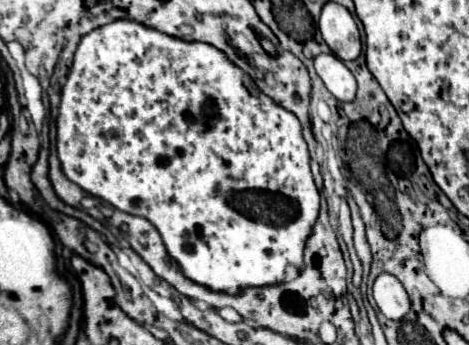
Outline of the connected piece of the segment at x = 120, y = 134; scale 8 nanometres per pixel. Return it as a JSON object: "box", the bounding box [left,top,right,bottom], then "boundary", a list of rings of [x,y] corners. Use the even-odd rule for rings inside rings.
{"box":[57,19,321,295],"boundary":[[[119,19],[119,21],[113,21],[113,23],[109,23],[109,25],[103,25],[103,27],[99,27],[99,29],[95,29],[95,31],[91,31],[91,33],[87,33],[87,35],[85,35],[85,37],[83,37],[83,39],[81,39],[81,41],[79,41],[79,47],[77,47],[77,51],[75,51],[75,59],[73,59],[73,65],[71,65],[71,69],[69,69],[69,77],[67,77],[67,83],[65,83],[65,87],[63,87],[63,91],[61,91],[61,113],[59,113],[59,117],[57,117],[57,155],[59,155],[59,161],[61,161],[61,167],[63,167],[63,173],[65,173],[65,177],[67,177],[67,179],[69,179],[69,181],[73,181],[73,183],[75,183],[75,185],[79,185],[79,187],[81,187],[81,189],[83,189],[83,191],[85,191],[85,193],[89,193],[89,195],[93,195],[93,197],[97,197],[97,199],[101,199],[101,201],[105,201],[105,203],[109,203],[109,205],[113,205],[113,207],[115,207],[115,209],[119,209],[119,211],[125,211],[125,213],[131,213],[131,215],[139,215],[139,217],[143,217],[143,219],[147,219],[147,221],[151,221],[151,223],[153,223],[153,225],[155,225],[155,227],[157,227],[157,231],[159,231],[159,233],[161,233],[161,237],[163,237],[163,243],[165,243],[165,249],[167,249],[167,253],[169,253],[169,257],[171,257],[171,259],[175,259],[175,261],[177,261],[177,265],[179,265],[179,271],[181,271],[181,273],[183,273],[183,275],[185,275],[185,277],[187,277],[187,279],[189,279],[189,281],[193,281],[193,283],[199,283],[199,285],[203,285],[203,287],[207,287],[207,289],[211,289],[211,291],[215,291],[215,293],[227,293],[227,295],[239,295],[239,293],[243,293],[243,291],[245,291],[245,289],[247,289],[247,287],[267,287],[267,285],[279,285],[279,283],[283,283],[283,281],[285,281],[285,269],[287,269],[287,265],[295,265],[295,267],[297,267],[297,269],[303,269],[303,265],[305,265],[305,263],[303,263],[303,251],[305,251],[305,245],[307,245],[307,239],[309,239],[309,237],[311,237],[311,233],[313,233],[313,225],[315,225],[315,223],[301,223],[301,221],[303,221],[303,219],[305,219],[305,221],[307,221],[307,217],[305,217],[305,215],[303,215],[303,213],[311,213],[311,215],[313,215],[313,213],[315,213],[315,217],[319,217],[319,201],[321,201],[321,199],[319,199],[319,191],[317,191],[317,187],[315,187],[315,181],[313,181],[313,173],[311,173],[311,157],[309,157],[309,149],[307,149],[307,143],[305,143],[305,139],[303,139],[303,131],[301,131],[301,123],[299,123],[299,119],[297,119],[297,115],[295,115],[295,113],[291,113],[291,111],[287,111],[287,109],[283,109],[283,107],[281,107],[281,105],[277,105],[277,103],[275,103],[275,101],[273,101],[273,99],[271,99],[271,97],[265,97],[265,95],[261,95],[261,91],[259,91],[259,87],[257,87],[257,85],[255,85],[255,83],[253,83],[253,79],[251,79],[251,77],[249,77],[249,75],[247,75],[247,73],[245,73],[245,71],[243,71],[243,69],[239,69],[239,67],[237,67],[237,65],[235,65],[235,63],[231,63],[231,61],[229,61],[229,59],[227,59],[227,55],[225,55],[225,53],[223,53],[223,51],[221,51],[221,49],[217,49],[217,47],[213,47],[213,45],[209,45],[209,43],[201,43],[201,41],[183,41],[183,39],[177,39],[177,37],[171,37],[171,35],[167,35],[167,33],[161,33],[161,31],[157,31],[157,29],[151,29],[151,27],[147,27],[147,25],[141,25],[141,23],[135,23],[135,21],[129,21],[129,19]],[[239,103],[247,103],[247,115],[239,115]],[[87,145],[91,145],[91,165],[85,165],[85,159],[87,159]],[[285,199],[289,199],[289,203],[293,203],[293,205],[289,205],[289,207],[295,207],[295,209],[297,209],[297,211],[299,211],[299,217],[297,217],[297,219],[291,219],[291,221],[283,221],[283,213],[285,213],[285,205],[287,205],[287,201],[285,201]]]}

